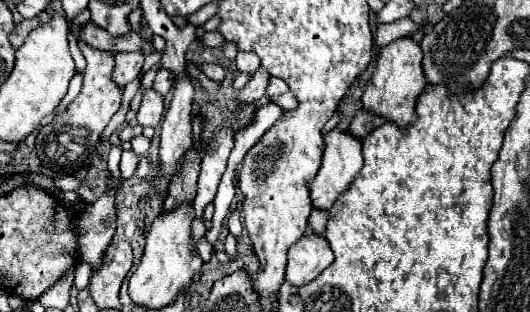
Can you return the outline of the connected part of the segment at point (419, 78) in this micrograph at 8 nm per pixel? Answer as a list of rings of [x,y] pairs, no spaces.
[[[411,36],[397,38],[397,40],[389,42],[387,46],[377,48],[375,70],[373,70],[373,76],[367,82],[363,98],[361,98],[363,108],[367,108],[373,114],[385,116],[387,120],[393,120],[401,128],[411,124],[415,120],[417,96],[427,86],[427,80],[425,80],[425,74],[421,68],[421,60],[423,60],[421,46]]]

